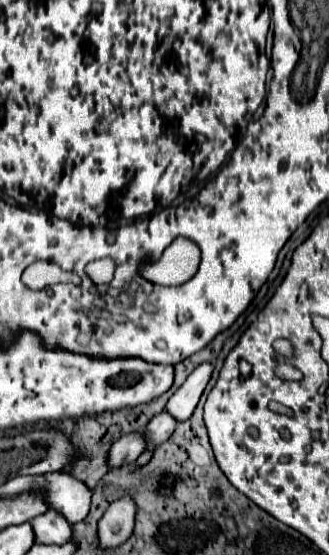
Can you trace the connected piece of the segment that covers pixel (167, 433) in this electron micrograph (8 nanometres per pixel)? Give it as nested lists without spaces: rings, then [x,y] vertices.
[[[167,411],[155,415],[155,417],[149,421],[149,425],[145,427],[145,437],[151,439],[151,441],[149,441],[149,451],[153,451],[159,443],[167,441],[167,439],[173,435],[175,427],[177,427],[177,419],[175,419],[173,415],[169,415]]]

